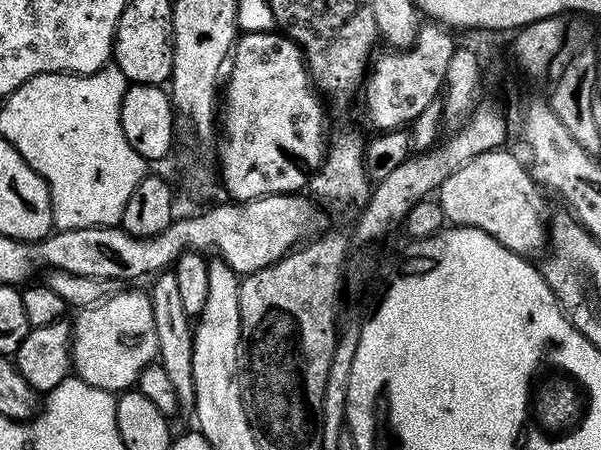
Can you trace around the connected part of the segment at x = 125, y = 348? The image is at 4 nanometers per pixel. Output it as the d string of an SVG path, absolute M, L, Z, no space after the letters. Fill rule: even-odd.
M125 287L120 291L114 291L101 298L100 301L95 305L90 305L88 309L80 310L76 314L77 318L72 318L71 321L71 369L76 376L80 377L81 380L91 383L91 387L99 387L105 389L111 394L116 394L118 391L129 391L134 388L139 379L141 372L149 365L154 364L158 360L157 355L157 336L155 335L155 315L151 311L151 299L149 298L148 292L142 291L141 293L137 287Z

